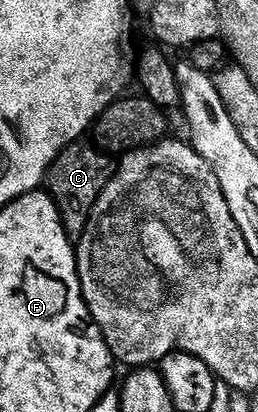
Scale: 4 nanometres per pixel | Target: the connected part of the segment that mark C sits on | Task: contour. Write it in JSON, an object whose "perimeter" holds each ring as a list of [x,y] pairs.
{"perimeter":[[[73,145],[65,147],[63,153],[50,165],[48,174],[46,176],[46,190],[51,195],[52,200],[56,202],[56,208],[60,214],[60,220],[64,226],[64,232],[68,234],[69,239],[79,241],[82,233],[88,224],[88,218],[92,212],[92,207],[98,201],[98,197],[102,193],[102,189],[106,189],[108,180],[112,177],[114,170],[114,163],[109,156],[105,155],[103,151],[95,149],[93,146],[80,147],[84,145]]]}

